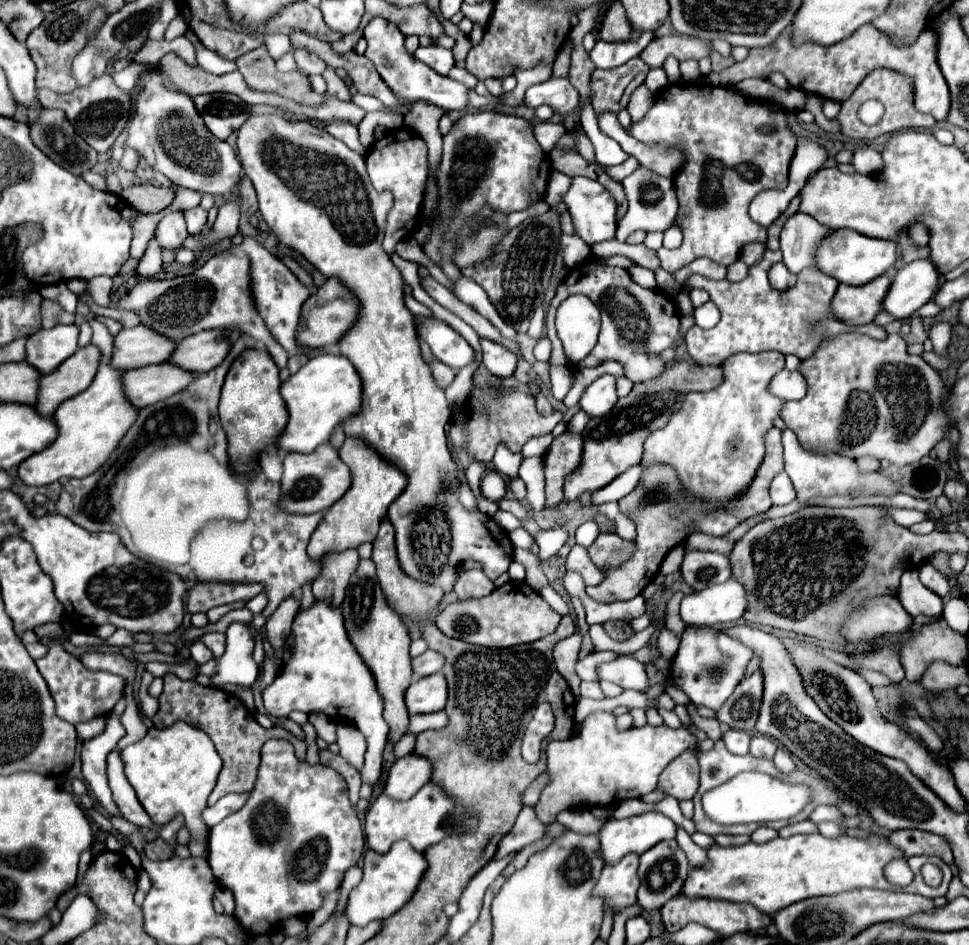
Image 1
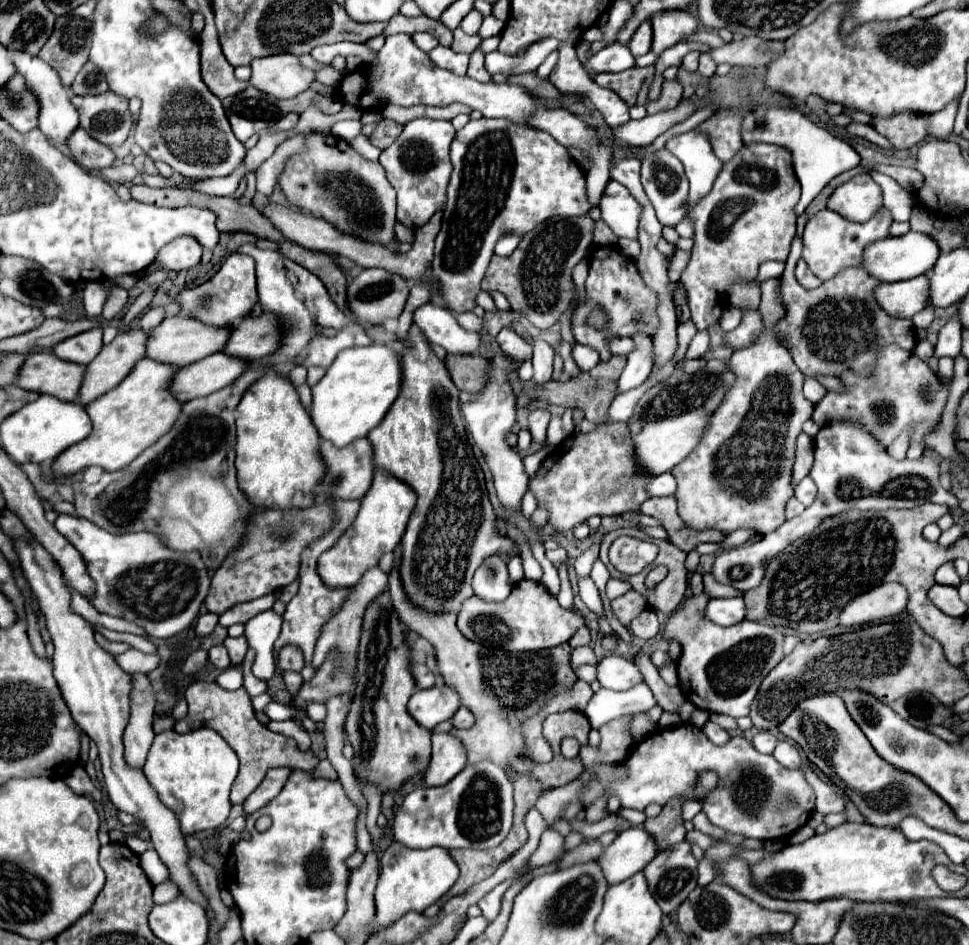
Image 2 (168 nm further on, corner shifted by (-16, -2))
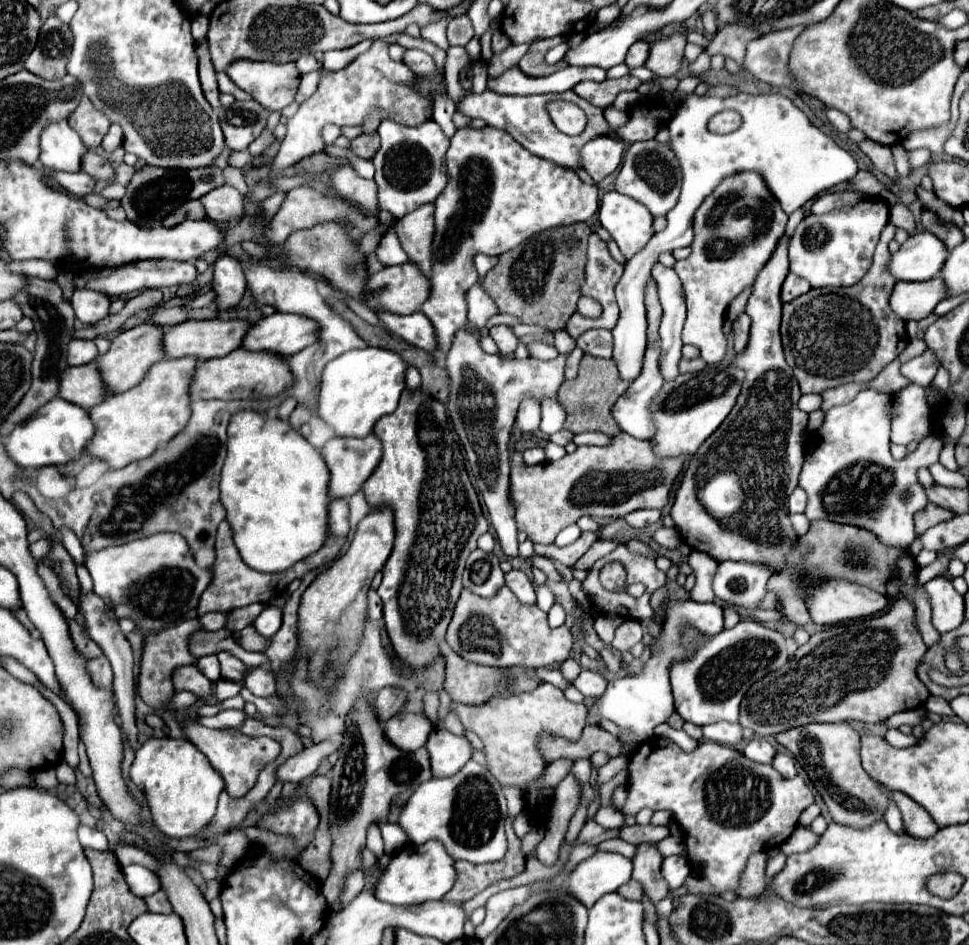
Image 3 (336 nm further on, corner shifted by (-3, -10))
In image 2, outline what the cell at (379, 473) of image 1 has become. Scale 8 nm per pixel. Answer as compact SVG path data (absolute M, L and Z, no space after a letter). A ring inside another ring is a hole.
M376 470L374 482L366 492L366 496L362 498L362 506L354 524L344 532L344 536L336 542L336 546L324 552L318 560L318 574L326 584L326 588L332 588L332 590L354 588L366 570L378 566L382 554L392 552L400 544L414 504L416 504L416 494L410 486L406 486L404 482L398 482L390 474Z

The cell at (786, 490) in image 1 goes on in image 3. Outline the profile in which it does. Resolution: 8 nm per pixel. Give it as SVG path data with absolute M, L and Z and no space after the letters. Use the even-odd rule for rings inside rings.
M795 488L793 494L789 496L789 512L791 514L799 514L805 510L805 504L807 504L807 494L803 488Z

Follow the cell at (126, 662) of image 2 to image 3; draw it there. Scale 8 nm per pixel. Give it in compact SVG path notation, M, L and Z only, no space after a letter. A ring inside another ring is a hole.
M105 656L101 658L95 658L95 660L87 660L87 670L93 678L93 682L101 688L111 688L111 682L113 682L113 672L111 672L111 666L107 662Z

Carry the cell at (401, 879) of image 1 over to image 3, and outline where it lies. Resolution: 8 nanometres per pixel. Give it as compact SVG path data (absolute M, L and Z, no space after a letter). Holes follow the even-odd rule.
M425 842L423 846L411 846L391 856L387 868L379 874L375 884L375 898L395 906L417 906L431 900L441 900L455 882L453 858L439 846L439 842Z

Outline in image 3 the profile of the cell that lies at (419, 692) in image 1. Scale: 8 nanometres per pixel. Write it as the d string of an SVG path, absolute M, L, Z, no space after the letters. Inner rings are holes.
M399 712L385 724L385 736L403 752L425 746L433 722L423 712Z

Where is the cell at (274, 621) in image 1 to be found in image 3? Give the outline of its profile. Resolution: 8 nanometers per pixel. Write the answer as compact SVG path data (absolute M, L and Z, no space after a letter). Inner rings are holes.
M253 668L251 674L245 678L245 688L249 688L255 696L273 696L277 690L277 682L269 670Z

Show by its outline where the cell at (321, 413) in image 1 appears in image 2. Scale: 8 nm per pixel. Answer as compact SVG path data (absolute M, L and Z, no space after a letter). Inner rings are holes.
M382 344L348 348L334 360L324 378L312 388L314 396L312 422L324 440L334 442L334 446L348 446L352 440L364 438L372 428L376 428L382 422L382 418L398 398L400 386L402 386L402 362L400 362L400 352L396 348Z

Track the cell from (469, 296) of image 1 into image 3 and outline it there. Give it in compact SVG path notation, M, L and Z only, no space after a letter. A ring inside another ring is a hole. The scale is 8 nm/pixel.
M523 398L517 410L517 426L523 434L535 434L539 430L539 402L535 398Z

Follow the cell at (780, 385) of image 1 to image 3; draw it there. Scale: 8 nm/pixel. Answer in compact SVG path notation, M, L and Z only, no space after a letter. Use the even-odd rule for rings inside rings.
M803 394L801 398L799 398L799 410L803 410L803 412L813 412L813 410L819 410L819 406L821 406L821 396L819 394Z

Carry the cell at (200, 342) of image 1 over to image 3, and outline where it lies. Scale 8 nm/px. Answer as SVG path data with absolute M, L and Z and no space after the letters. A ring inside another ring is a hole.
M275 312L249 326L241 348L249 352L275 352L279 356L291 356L315 342L315 338L317 322L295 314Z

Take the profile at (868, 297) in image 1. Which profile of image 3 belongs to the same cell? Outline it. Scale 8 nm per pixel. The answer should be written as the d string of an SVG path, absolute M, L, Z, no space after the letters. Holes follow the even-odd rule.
M931 278L925 282L897 282L889 306L903 320L921 320L943 300L943 282Z

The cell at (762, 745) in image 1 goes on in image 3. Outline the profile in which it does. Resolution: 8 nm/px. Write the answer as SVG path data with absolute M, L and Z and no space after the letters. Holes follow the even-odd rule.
M777 754L771 764L773 764L773 768L775 768L779 774L783 774L785 778L793 778L793 776L797 774L795 762L793 762L793 758L791 758L789 754Z

